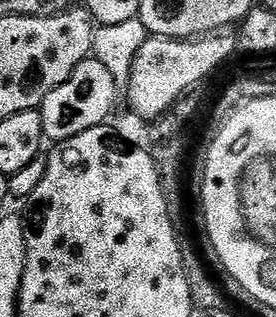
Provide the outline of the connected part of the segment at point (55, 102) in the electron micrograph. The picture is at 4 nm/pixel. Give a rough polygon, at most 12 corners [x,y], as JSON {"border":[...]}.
{"border":[[96,58],[49,90],[44,137],[62,142],[108,123],[120,83]]}

